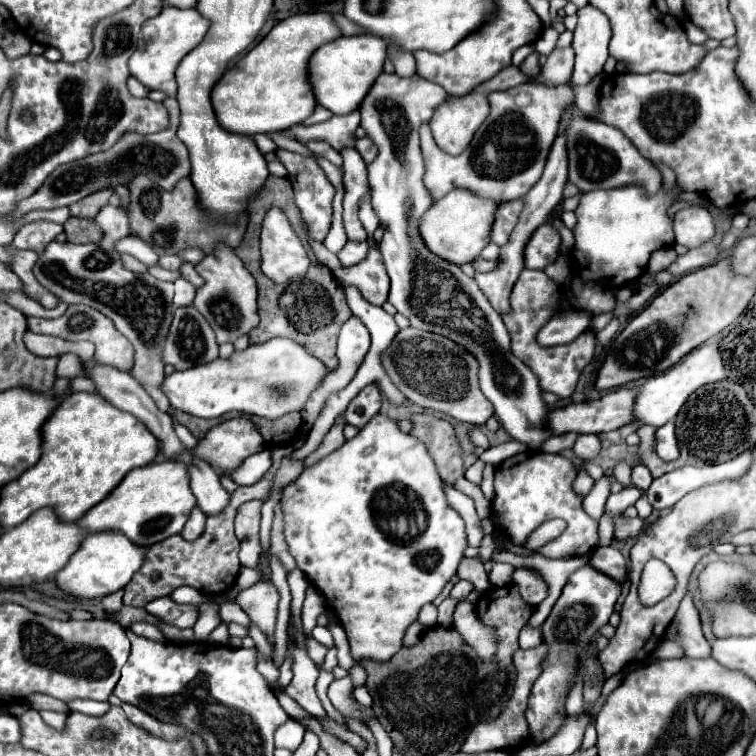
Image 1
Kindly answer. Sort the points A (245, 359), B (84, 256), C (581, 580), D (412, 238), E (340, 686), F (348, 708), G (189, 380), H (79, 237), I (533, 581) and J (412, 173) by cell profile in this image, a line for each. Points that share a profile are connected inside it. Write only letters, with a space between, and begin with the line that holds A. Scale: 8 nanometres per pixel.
A G
B
C
D J
E F
H
I

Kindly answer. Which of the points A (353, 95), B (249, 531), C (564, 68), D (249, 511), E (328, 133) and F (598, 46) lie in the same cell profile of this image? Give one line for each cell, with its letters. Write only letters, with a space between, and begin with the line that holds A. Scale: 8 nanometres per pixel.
A
B D
C
E
F

